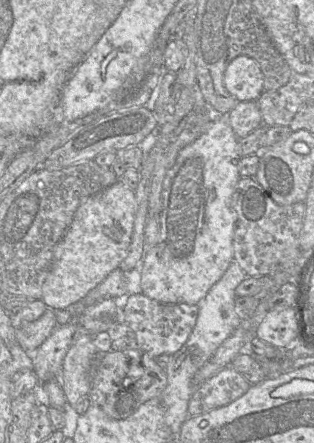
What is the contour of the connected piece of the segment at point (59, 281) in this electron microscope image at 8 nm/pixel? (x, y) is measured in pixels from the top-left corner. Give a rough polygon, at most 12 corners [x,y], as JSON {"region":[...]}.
{"region":[[118,180],[77,209],[41,300],[66,309],[126,258],[135,190]]}

